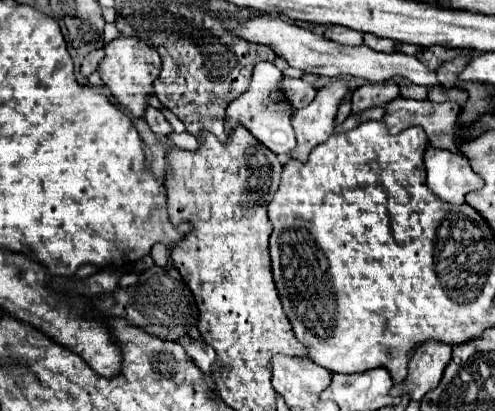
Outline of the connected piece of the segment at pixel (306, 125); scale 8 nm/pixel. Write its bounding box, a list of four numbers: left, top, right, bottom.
[290,79,348,161]

